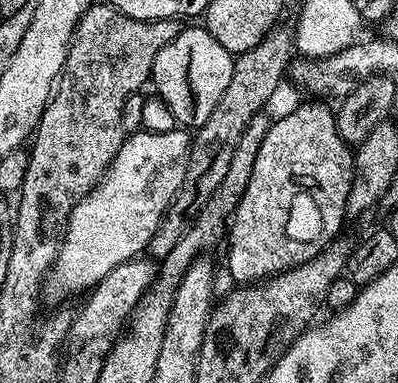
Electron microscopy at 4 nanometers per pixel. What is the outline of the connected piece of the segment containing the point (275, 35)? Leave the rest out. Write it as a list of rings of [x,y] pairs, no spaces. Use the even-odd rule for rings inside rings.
[[[276,28],[263,37],[257,44],[257,48],[244,54],[234,55],[233,76],[229,76],[229,85],[221,95],[219,109],[213,112],[213,116],[209,116],[209,120],[205,120],[203,126],[194,131],[191,151],[187,157],[185,180],[174,202],[167,210],[163,223],[159,225],[151,240],[149,254],[152,259],[159,260],[163,255],[173,252],[173,244],[181,240],[185,229],[183,217],[187,213],[190,215],[192,211],[198,212],[211,198],[211,194],[216,191],[221,180],[224,179],[225,172],[229,170],[229,160],[233,158],[241,128],[247,126],[253,115],[262,111],[263,105],[274,96],[279,81],[288,73],[295,53],[294,33],[290,29]],[[231,110],[235,110],[235,114]]]

